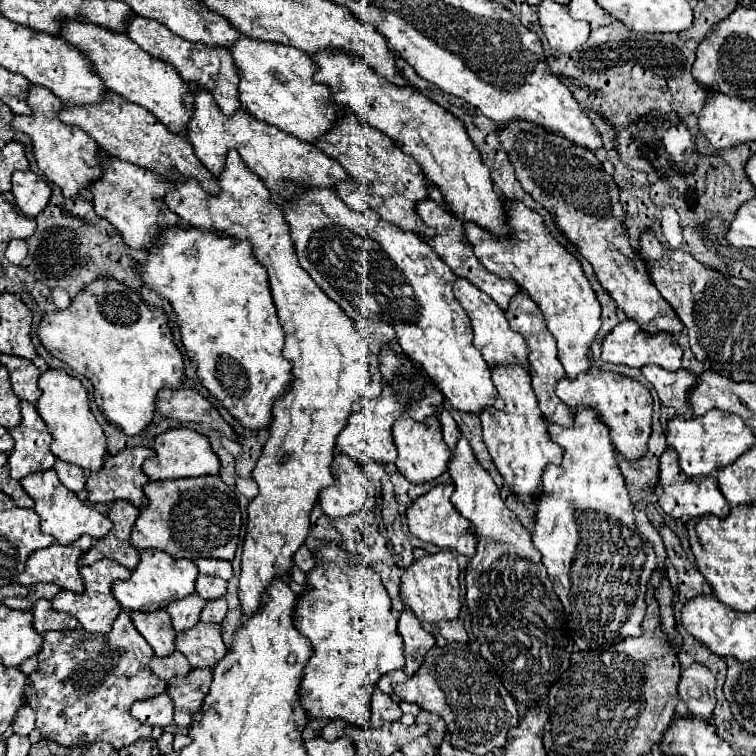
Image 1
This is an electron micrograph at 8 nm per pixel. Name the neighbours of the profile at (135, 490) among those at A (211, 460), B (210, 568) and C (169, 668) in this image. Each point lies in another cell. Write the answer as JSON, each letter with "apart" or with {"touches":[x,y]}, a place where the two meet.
{"A":{"touches":[146,460]},"B":"apart","C":"apart"}

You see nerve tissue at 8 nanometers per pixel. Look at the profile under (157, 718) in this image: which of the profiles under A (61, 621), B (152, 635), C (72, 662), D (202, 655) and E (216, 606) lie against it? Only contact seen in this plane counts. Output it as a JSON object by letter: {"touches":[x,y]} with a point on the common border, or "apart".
{"A":"apart","B":"apart","C":{"touches":[142,700]},"D":"apart","E":"apart"}

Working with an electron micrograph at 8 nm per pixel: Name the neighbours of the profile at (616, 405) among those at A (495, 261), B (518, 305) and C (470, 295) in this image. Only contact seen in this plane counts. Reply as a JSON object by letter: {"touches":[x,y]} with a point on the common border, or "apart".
{"A":{"touches":[579,375]},"B":{"touches":[559,397]},"C":"apart"}

